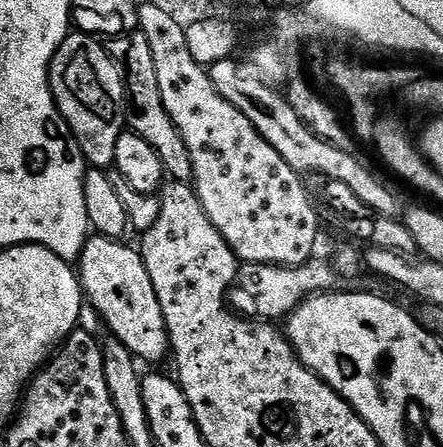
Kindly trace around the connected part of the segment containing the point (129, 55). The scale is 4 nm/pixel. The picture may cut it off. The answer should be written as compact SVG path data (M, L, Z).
M139 33L120 34L107 44L106 50L122 77L127 130L142 137L154 149L169 180L191 184L194 165L190 161L186 141L182 141L182 133L178 133L174 121L170 121L170 113L166 113L166 105L162 105L162 92L158 89L158 73L154 70L154 52L150 50L150 41Z

